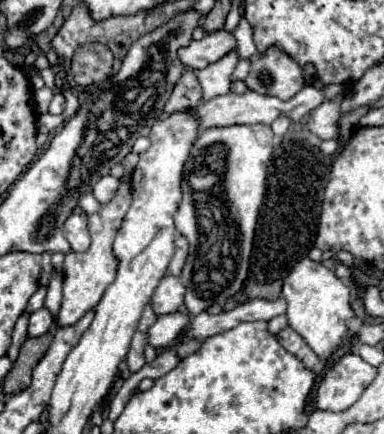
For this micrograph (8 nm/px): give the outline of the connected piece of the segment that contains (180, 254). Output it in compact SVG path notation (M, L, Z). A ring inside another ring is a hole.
M178 235L178 237L176 237L176 251L174 251L172 261L170 261L170 265L168 265L168 271L170 271L174 277L180 277L180 271L182 271L182 267L184 267L186 257L188 257L188 241L186 241L186 237Z

